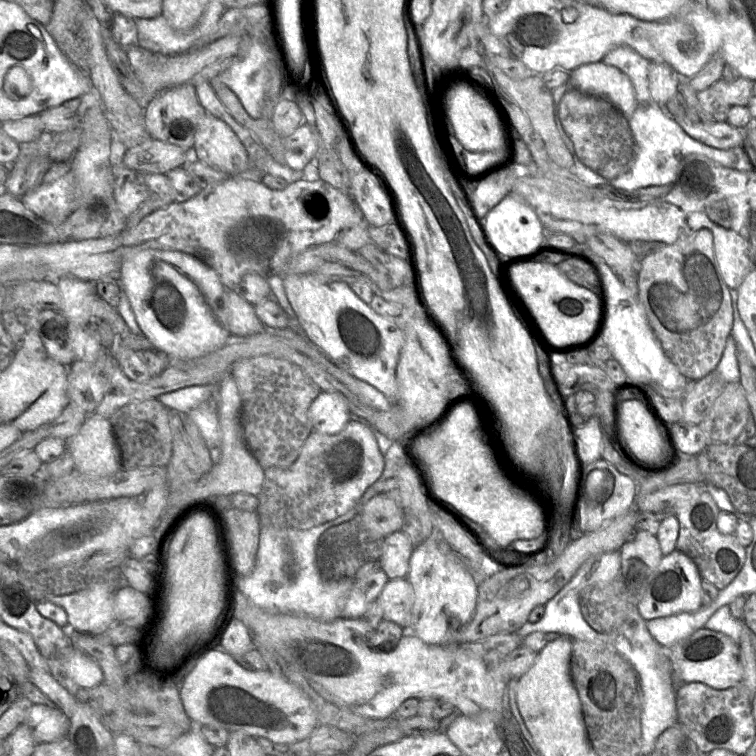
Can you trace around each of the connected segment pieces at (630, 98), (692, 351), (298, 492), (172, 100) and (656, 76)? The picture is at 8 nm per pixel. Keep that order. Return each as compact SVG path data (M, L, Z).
M602 60L569 72L568 83L571 89L609 100L628 119L636 108L635 92L629 78Z
M701 229L686 238L680 238L675 243L650 246L651 249L645 255L641 256L639 261L639 271L637 276L637 299L644 309L647 322L651 330L659 341L660 346L668 359L677 367L679 372L684 375L688 381L699 380L716 370L726 348L727 341L732 335L732 327L734 323L732 290L726 285L720 273L720 269L715 257L712 233L707 229Z
M350 420L340 432L332 435L322 434L312 430L311 434L309 435L309 437L307 438L301 449L298 459L294 462L292 466L288 468L270 467L268 469L265 469L265 478L264 478L262 490L257 495L259 499L259 504L256 511L259 516L261 525L262 527L272 527L272 528L281 528L281 529L286 529L286 528L310 529L312 527L329 522L337 518L338 516L345 514L348 510L350 510L352 507L354 507L357 504L357 502L360 500L366 489L381 478L381 475L384 470L384 465L385 465L384 455L380 451L378 443L371 429L360 422L357 422L355 420Z
M182 84L162 91L149 102L143 110L144 125L151 138L188 152L194 146L196 130L205 113L193 84Z
M661 62L649 63L649 91L653 101L664 105L680 86L681 76L668 64Z

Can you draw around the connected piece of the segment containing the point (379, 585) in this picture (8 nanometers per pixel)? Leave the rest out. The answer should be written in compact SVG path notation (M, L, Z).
M379 570L364 579L355 579L349 592L347 604L340 611L340 618L355 619L355 616L362 618L368 605L372 601L377 600L389 580L389 577L383 570Z

